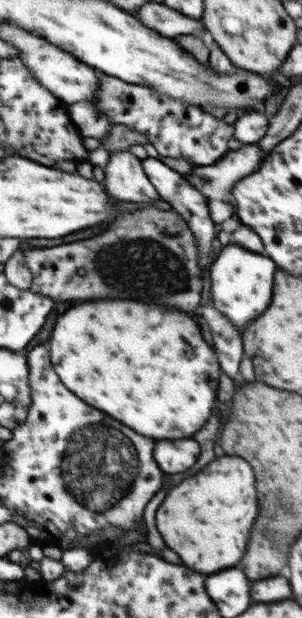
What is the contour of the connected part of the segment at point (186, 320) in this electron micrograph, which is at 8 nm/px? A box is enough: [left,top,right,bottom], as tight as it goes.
[49,300,220,438]

